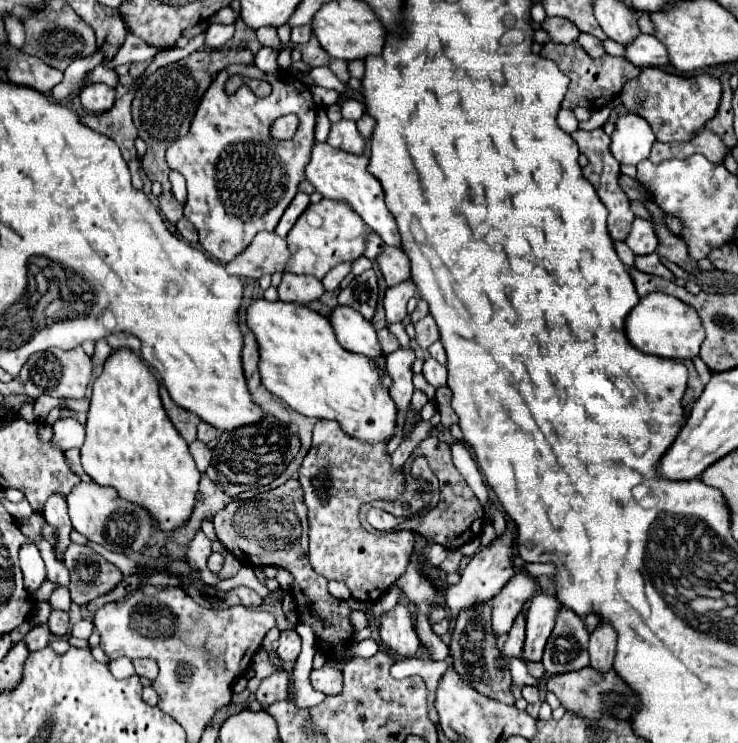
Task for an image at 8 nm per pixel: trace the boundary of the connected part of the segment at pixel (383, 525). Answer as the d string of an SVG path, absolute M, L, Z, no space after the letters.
M371 509L371 511L367 513L367 521L369 521L375 529L379 529L379 531L393 531L393 529L397 529L397 527L405 521L405 517L395 517L395 515L387 513L387 511Z

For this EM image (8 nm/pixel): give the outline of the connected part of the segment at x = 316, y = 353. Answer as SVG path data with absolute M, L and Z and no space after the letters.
M253 299L247 309L247 327L257 339L259 375L267 391L301 415L339 421L345 433L365 443L389 441L393 437L397 407L365 359L381 357L383 353L373 325L361 313L353 311L353 307L335 305L327 319L305 305L281 299Z

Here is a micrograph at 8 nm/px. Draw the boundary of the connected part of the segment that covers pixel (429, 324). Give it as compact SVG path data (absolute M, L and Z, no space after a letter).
M431 315L423 317L421 321L417 321L417 323L415 323L415 331L417 331L415 341L417 341L417 345L419 345L421 349L427 349L433 341L439 339L439 329L437 329L435 319L433 319Z

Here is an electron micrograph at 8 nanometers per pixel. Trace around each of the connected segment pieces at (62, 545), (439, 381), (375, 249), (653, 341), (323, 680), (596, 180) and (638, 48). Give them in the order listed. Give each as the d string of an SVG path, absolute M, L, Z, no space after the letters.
M53 495L43 509L43 517L47 519L47 523L55 529L55 549L53 551L65 551L71 545L69 533L71 533L71 523L69 523L69 515L67 515L67 503L63 497Z
M431 357L425 359L425 363L423 363L423 375L425 375L425 379L427 379L435 389L447 383L447 369L445 369L445 365L437 363L437 361L431 359Z
M371 233L369 235L369 239L367 239L367 249L365 249L365 257L369 257L371 261L375 261L377 259L377 255L379 255L379 251L385 247L385 243L381 243L381 237L377 235L377 233Z
M649 293L641 297L637 307L633 307L627 315L625 333L631 345L635 345L641 353L665 359L693 359L699 355L699 347L705 339L705 331L701 327L697 311L665 293Z
M321 667L321 669L313 669L311 671L311 685L317 691L323 691L327 695L337 695L343 687L343 677L339 669L333 667Z
M599 127L599 129L593 129L593 131L583 131L583 129L577 129L575 133L571 133L571 137L577 141L579 145L579 151L587 155L589 159L589 165L583 169L583 177L595 187L599 199L603 201L603 205L609 209L609 219L607 219L607 225L609 225L609 233L613 239L625 239L631 231L631 223L635 219L633 211L631 211L631 205L629 205L629 199L625 195L625 191L621 189L619 185L619 175L621 175L621 167L619 163L613 159L611 151L609 151L609 135Z
M643 33L625 47L625 59L637 67L663 67L669 63L667 49L653 35Z

